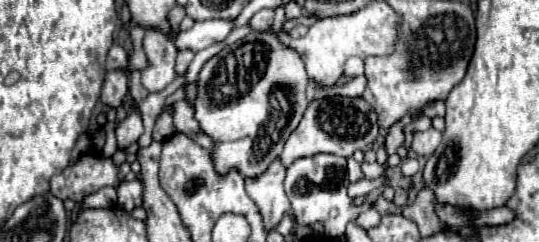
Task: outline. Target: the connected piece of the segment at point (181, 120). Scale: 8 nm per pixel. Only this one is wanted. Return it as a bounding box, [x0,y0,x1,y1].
[171,99,213,149]

